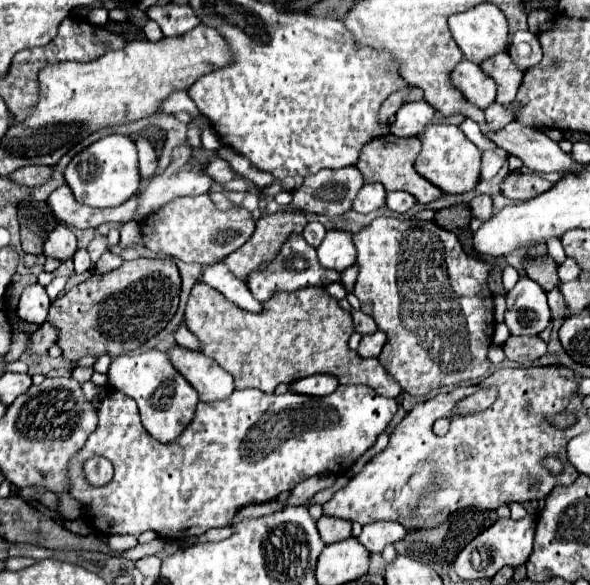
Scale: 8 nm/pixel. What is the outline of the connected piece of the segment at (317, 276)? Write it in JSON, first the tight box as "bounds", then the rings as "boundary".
{"bounds":[248,235,342,301],"boundary":[[[292,235],[292,239],[288,239],[288,243],[284,243],[280,255],[272,263],[268,263],[262,271],[256,271],[248,277],[248,289],[252,291],[252,295],[258,301],[266,301],[278,291],[296,291],[302,287],[326,287],[330,283],[340,281],[340,275],[342,273],[338,273],[338,271],[328,271],[328,269],[320,267],[316,249],[312,245],[308,245],[302,235]]]}

